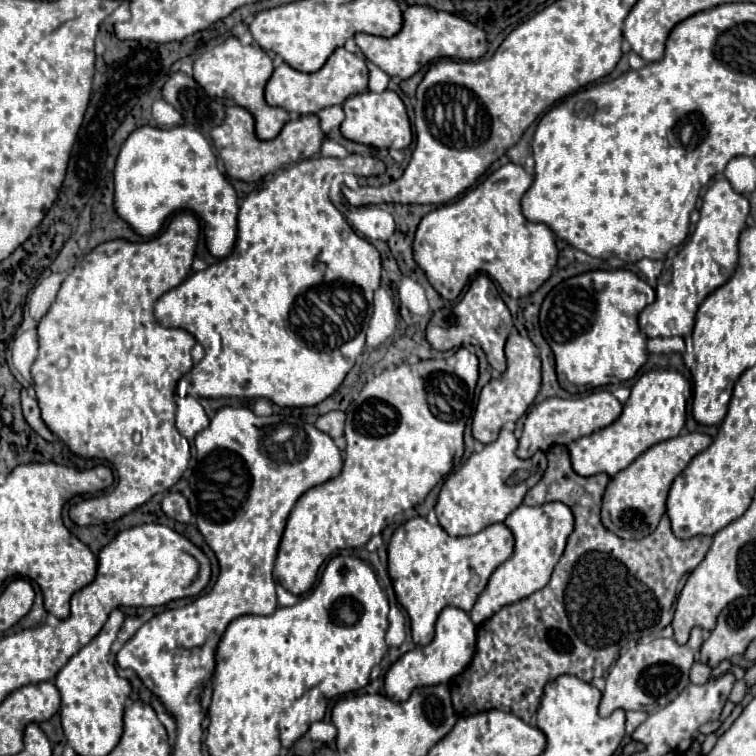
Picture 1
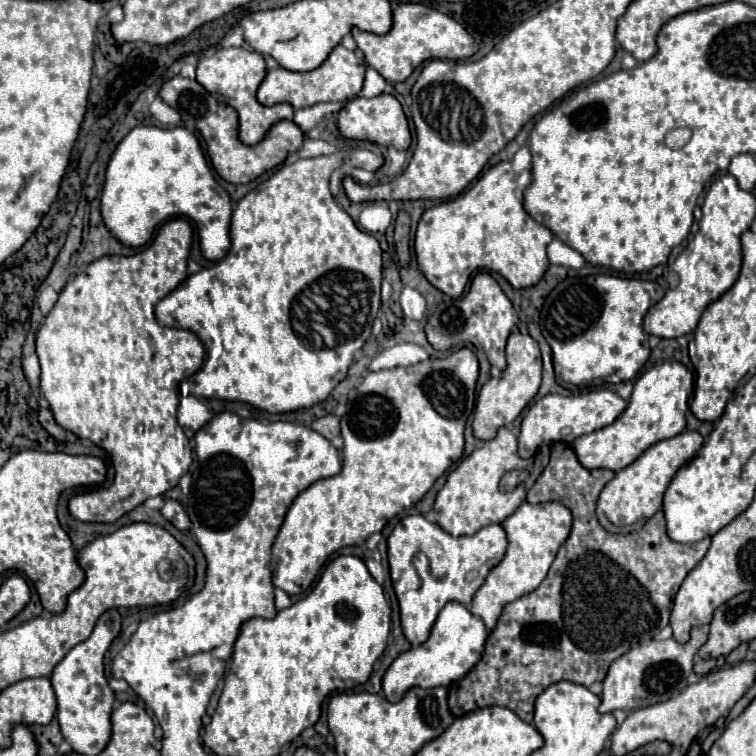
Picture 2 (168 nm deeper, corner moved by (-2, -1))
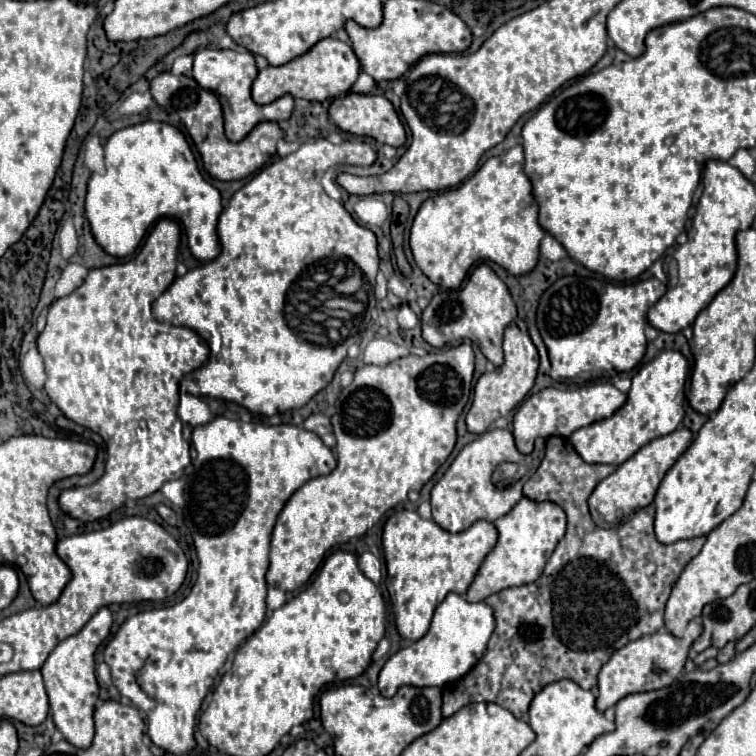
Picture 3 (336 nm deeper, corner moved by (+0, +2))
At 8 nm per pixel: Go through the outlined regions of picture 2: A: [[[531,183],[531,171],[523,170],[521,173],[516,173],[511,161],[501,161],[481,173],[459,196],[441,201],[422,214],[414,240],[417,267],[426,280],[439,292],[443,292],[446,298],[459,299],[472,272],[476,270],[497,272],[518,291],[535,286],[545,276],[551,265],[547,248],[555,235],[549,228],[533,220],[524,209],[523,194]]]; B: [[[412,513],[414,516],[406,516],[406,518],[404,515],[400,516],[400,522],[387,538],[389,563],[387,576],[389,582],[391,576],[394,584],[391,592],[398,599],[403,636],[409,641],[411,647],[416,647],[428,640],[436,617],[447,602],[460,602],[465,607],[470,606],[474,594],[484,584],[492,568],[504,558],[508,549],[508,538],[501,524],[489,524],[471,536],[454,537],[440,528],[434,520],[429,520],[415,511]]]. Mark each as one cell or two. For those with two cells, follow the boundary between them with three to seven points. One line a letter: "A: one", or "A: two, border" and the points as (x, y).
A: one
B: one

